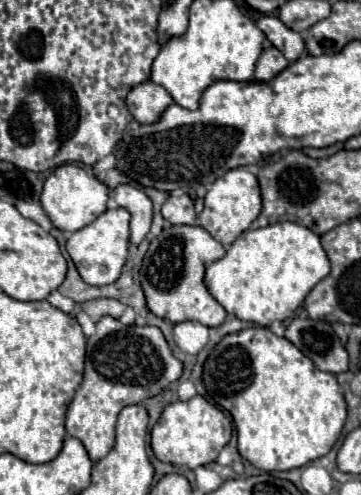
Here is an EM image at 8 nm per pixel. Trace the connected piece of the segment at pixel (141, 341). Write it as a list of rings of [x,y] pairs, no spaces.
[[[104,316],[96,322],[96,332],[88,338],[86,348],[86,368],[84,380],[76,390],[72,404],[66,414],[66,432],[78,438],[90,460],[102,460],[114,446],[114,426],[118,412],[128,404],[138,404],[170,382],[178,380],[182,374],[182,362],[178,362],[156,326],[130,326],[126,328],[120,320]]]

